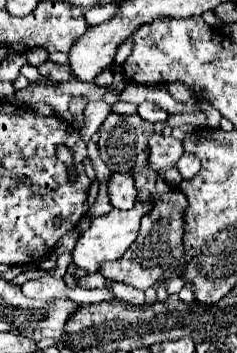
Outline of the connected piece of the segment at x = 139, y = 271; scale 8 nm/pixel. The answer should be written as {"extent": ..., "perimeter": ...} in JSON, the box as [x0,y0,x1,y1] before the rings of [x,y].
{"extent":[101,148,189,290],"perimeter":[[[149,148],[137,154],[135,166],[133,166],[133,176],[137,182],[137,204],[139,202],[151,202],[151,210],[141,218],[141,230],[137,240],[127,248],[123,258],[115,262],[105,262],[101,266],[101,274],[105,276],[107,282],[117,280],[123,284],[129,284],[139,290],[147,290],[155,286],[163,278],[175,278],[185,274],[185,248],[183,248],[183,238],[185,238],[185,220],[183,214],[189,206],[187,196],[171,188],[151,166],[149,166]]]}

